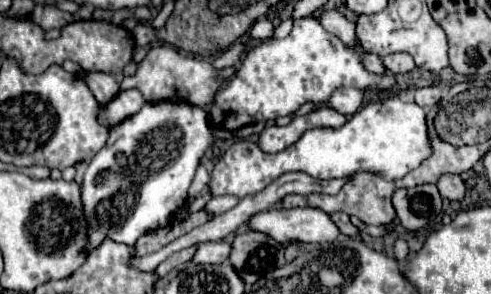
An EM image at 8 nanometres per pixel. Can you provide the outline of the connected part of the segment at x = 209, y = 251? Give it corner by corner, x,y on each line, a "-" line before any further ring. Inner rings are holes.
220,241
220,243
202,243
198,245
192,263
224,263
228,259
228,251
230,251
230,243

